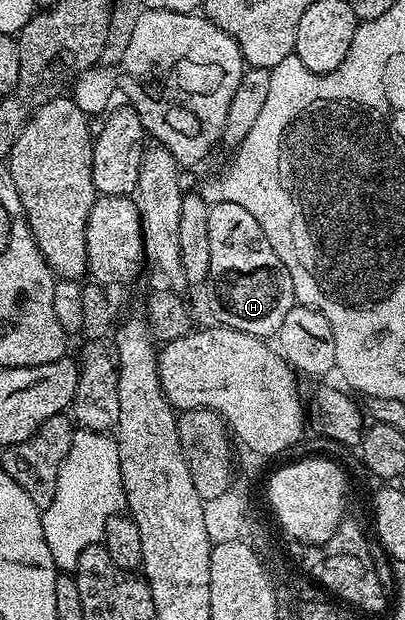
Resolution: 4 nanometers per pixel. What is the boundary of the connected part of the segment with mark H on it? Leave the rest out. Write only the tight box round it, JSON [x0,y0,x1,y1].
[209,200,295,339]

